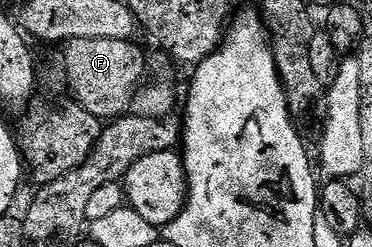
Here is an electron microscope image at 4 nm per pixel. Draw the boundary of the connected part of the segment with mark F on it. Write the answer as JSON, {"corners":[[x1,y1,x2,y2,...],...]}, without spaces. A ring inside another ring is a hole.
{"corners":[[70,39,63,44,64,75,68,78,69,89,72,90,71,98,101,121,119,119,132,106,132,96,138,90,140,74,144,71,144,51,134,44,135,42,127,39]]}

